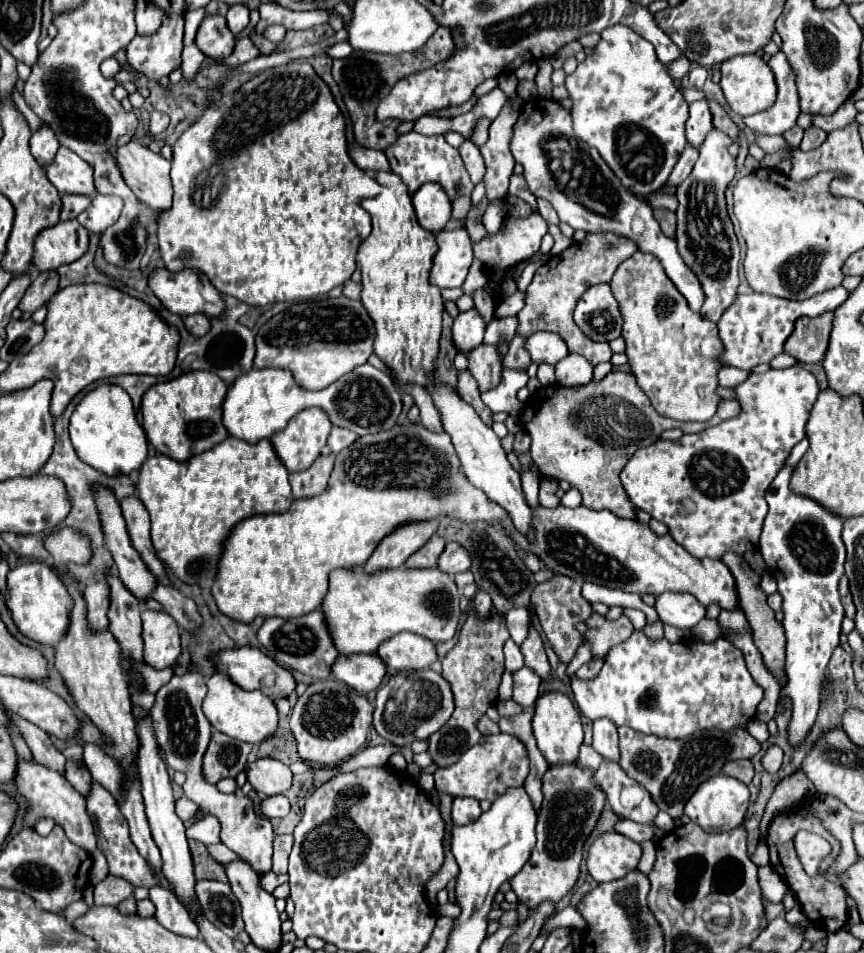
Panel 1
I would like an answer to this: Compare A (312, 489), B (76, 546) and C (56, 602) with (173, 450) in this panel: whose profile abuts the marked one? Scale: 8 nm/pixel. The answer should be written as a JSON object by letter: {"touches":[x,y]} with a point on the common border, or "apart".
{"A":"apart","B":"apart","C":"apart"}

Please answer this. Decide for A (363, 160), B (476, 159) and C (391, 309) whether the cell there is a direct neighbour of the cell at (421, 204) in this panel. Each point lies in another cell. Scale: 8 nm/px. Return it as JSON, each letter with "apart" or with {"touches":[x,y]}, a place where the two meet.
{"A":"apart","B":"apart","C":{"touches":[418,220]}}

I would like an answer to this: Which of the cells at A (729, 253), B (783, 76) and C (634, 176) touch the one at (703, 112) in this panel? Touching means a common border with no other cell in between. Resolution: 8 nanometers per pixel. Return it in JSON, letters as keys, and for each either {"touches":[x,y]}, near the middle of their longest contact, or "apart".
{"A":{"touches":[704,138]},"B":"apart","C":{"touches":[685,125]}}

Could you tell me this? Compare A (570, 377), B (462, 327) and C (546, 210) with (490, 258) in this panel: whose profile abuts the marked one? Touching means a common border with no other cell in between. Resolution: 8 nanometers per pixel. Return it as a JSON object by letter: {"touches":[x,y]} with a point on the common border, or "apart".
{"A":"apart","B":"apart","C":{"touches":[541,216]}}

